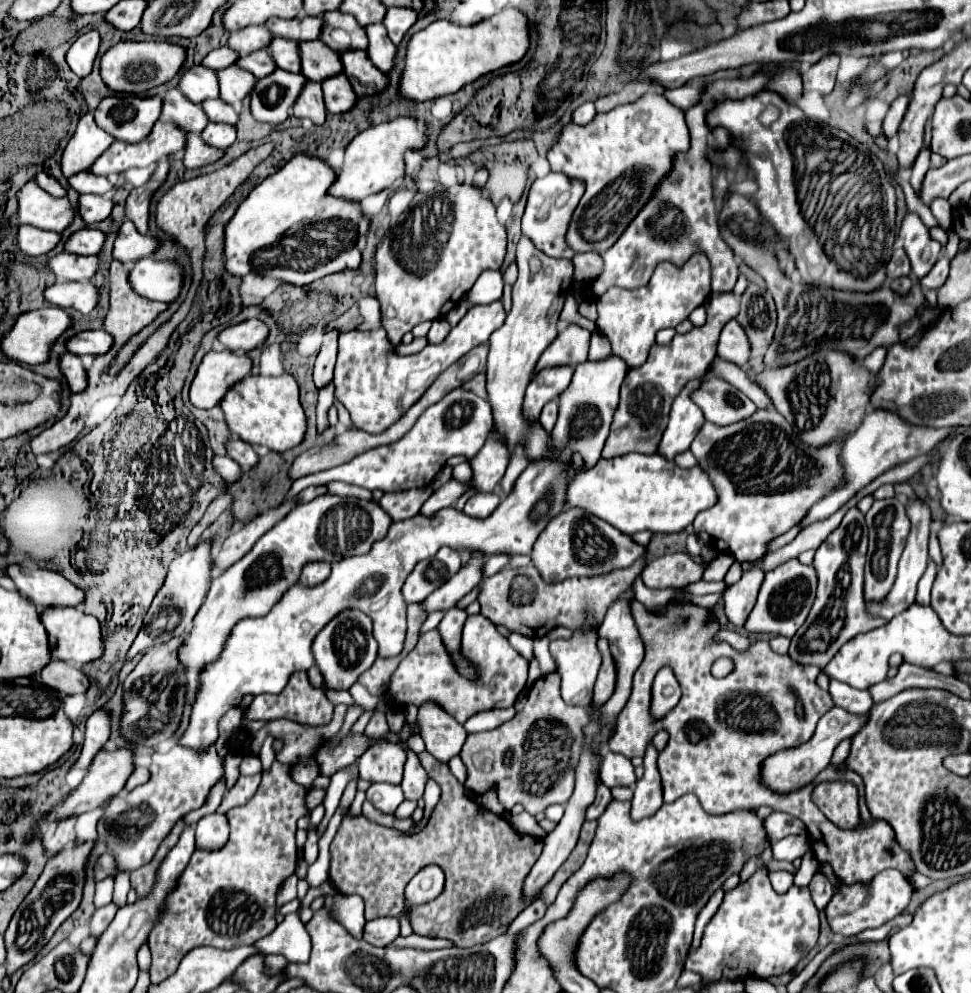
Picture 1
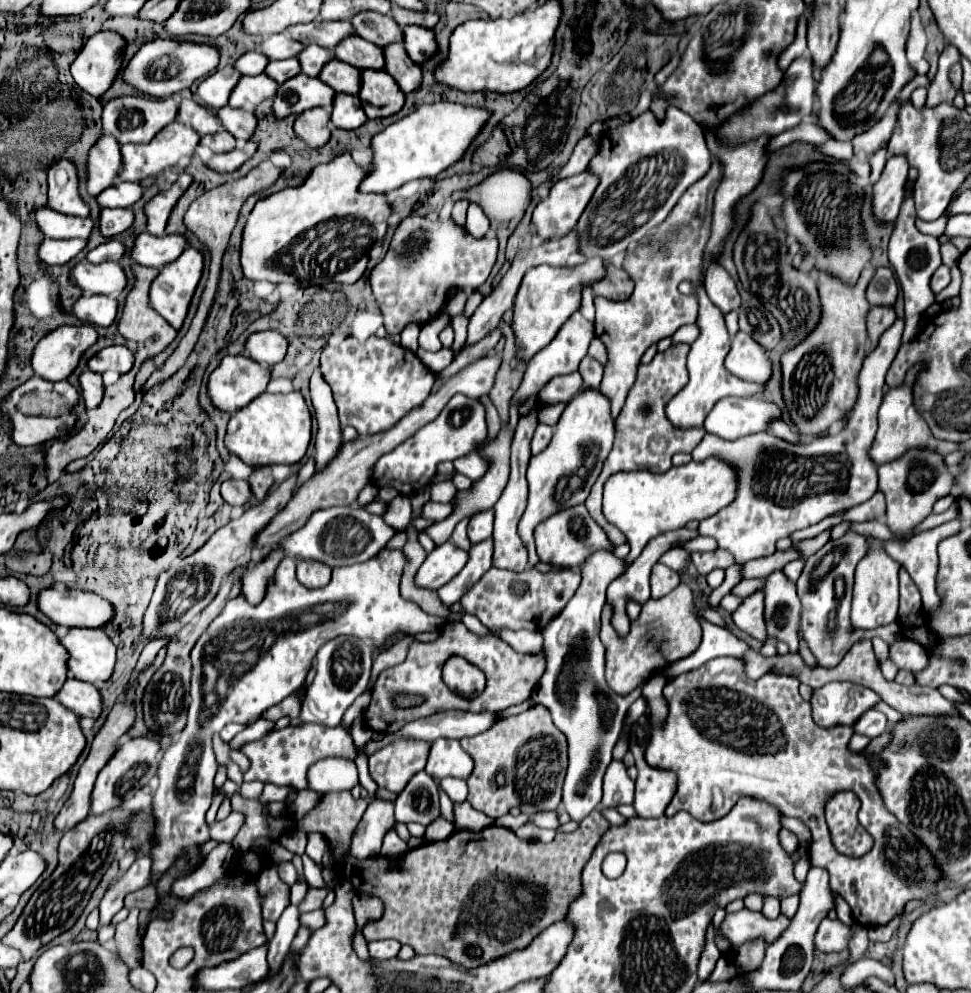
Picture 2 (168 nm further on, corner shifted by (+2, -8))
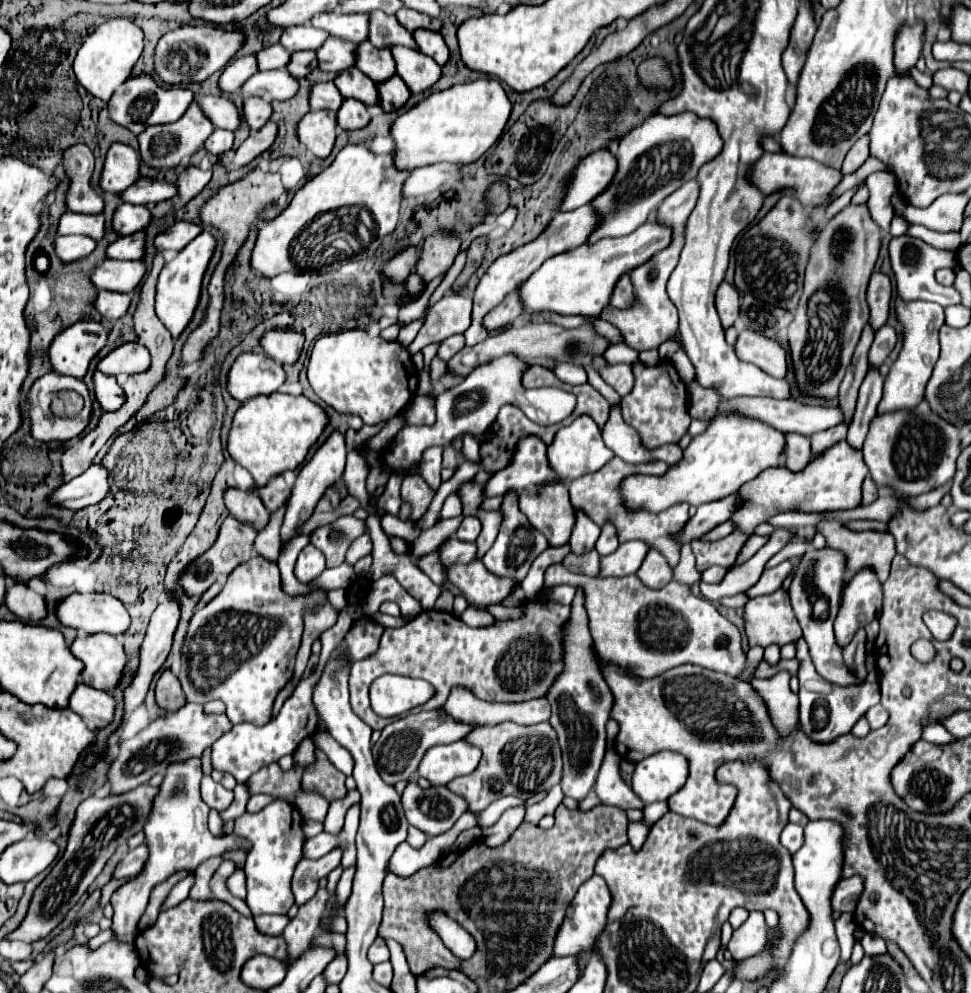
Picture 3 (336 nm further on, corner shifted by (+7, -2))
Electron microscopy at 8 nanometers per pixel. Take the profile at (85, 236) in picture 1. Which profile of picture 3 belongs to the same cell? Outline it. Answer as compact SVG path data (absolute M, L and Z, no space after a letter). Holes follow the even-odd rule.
M139 231L135 235L119 237L115 243L107 247L107 257L111 259L121 259L121 261L141 261L145 255L145 231Z

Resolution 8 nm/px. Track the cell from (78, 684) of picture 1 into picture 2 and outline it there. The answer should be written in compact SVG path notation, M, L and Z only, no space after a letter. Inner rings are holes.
M68 677L62 685L62 689L56 693L54 697L56 701L60 701L64 707L68 707L72 713L80 715L88 715L92 719L96 719L102 711L102 701L100 701L100 693L92 683L84 683L78 679Z

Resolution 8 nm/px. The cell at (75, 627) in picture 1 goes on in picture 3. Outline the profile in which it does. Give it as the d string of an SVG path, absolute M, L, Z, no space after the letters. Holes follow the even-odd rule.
M89 635L89 637L77 637L71 645L71 651L77 659L85 663L83 669L83 683L109 691L119 685L123 679L123 671L127 665L127 657L123 651L121 637L113 635Z

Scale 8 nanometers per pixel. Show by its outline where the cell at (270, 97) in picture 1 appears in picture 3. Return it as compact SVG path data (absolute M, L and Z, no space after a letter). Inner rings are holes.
M333 81L327 83L317 83L311 89L311 109L329 109L329 111L339 111L341 103L343 103L343 95L339 93L339 89L335 87Z

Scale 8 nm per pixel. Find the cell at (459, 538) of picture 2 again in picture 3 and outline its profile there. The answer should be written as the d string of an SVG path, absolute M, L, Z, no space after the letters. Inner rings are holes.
M527 437L519 441L513 463L507 469L495 473L487 481L485 491L487 497L495 497L505 495L507 491L521 491L525 487L557 479L559 477L551 471L547 461L547 447L541 443L541 439Z

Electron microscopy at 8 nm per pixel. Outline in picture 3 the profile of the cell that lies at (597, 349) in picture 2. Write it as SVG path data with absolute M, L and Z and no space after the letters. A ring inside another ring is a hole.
M595 357L593 363L599 369L599 375L605 379L605 383L609 383L621 397L625 397L633 389L635 377L633 377L633 367L631 365L623 363L623 365L615 365L615 367L605 369L601 357Z

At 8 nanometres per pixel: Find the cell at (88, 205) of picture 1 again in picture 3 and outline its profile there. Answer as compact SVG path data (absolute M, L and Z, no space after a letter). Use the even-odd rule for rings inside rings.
M123 203L113 215L113 227L119 235L131 235L147 229L151 223L151 213L143 205Z

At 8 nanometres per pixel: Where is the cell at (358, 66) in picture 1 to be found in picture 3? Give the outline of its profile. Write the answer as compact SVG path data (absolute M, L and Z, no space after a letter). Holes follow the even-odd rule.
M393 75L387 83L379 83L379 99L381 99L381 109L383 111L395 111L407 103L411 97L409 87L403 83L399 75Z

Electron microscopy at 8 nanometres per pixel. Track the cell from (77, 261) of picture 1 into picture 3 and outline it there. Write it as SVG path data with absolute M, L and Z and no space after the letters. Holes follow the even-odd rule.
M105 259L95 273L91 275L91 281L97 289L107 291L119 291L119 293L131 293L143 279L147 267L143 261L115 261Z

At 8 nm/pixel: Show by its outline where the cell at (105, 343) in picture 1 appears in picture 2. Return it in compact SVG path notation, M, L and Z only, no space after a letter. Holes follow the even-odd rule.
M124 345L106 347L88 359L88 367L96 373L104 373L106 369L126 373L132 367L132 363L134 363L134 357Z

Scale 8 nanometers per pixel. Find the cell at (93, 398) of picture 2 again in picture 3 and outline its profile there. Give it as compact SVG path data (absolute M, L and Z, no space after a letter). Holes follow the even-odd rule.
M95 371L95 395L105 411L117 411L125 403L125 393L115 381L115 377L107 377L101 371Z

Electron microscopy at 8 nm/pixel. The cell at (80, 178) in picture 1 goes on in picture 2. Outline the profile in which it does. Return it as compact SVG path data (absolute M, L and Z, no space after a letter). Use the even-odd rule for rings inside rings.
M116 183L96 195L100 207L130 207L142 195L142 187L138 183Z

